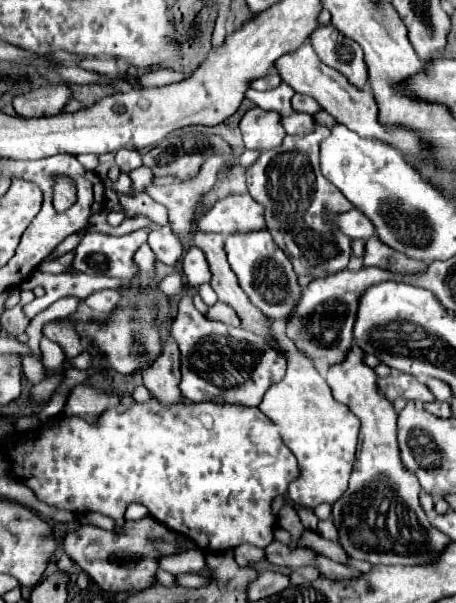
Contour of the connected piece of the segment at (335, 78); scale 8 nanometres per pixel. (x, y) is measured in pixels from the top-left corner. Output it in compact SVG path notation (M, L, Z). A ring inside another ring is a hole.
M300 46L298 50L284 54L276 60L276 70L280 74L280 78L292 86L296 92L314 96L328 114L332 114L332 118L338 124L344 124L346 128L354 130L356 134L362 136L370 136L370 138L382 138L384 142L390 142L392 146L396 146L402 154L422 154L426 148L416 140L414 132L402 130L402 126L396 126L392 130L388 130L386 126L382 126L378 122L378 106L370 94L370 90L354 90L350 86L350 82L346 82L346 78L342 78L342 74L338 74L338 70L330 70L328 66L324 66L320 62L320 58L314 54L312 46Z

